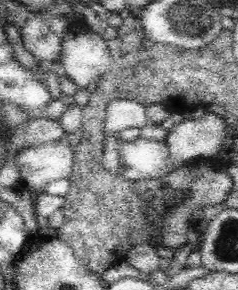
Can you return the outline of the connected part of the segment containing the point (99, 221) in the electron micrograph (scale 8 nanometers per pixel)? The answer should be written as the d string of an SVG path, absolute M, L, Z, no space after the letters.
M135 16L125 19L123 24L117 28L117 37L107 40L109 50L111 50L111 69L105 71L97 82L95 82L95 90L90 93L89 102L83 106L83 125L81 127L80 142L75 146L75 156L73 159L70 187L64 195L64 204L62 205L64 222L57 229L56 233L61 241L73 248L75 255L87 265L89 271L103 273L115 263L124 261L127 252L135 245L147 243L153 245L150 237L142 231L142 219L144 218L144 209L146 203L153 197L153 194L164 186L159 177L145 178L140 180L128 180L117 174L111 174L107 168L103 167L102 154L105 144L104 121L106 118L106 107L115 98L125 98L125 59L127 53L133 51L133 45L139 49L145 49L151 45L151 40L144 32L140 17Z

